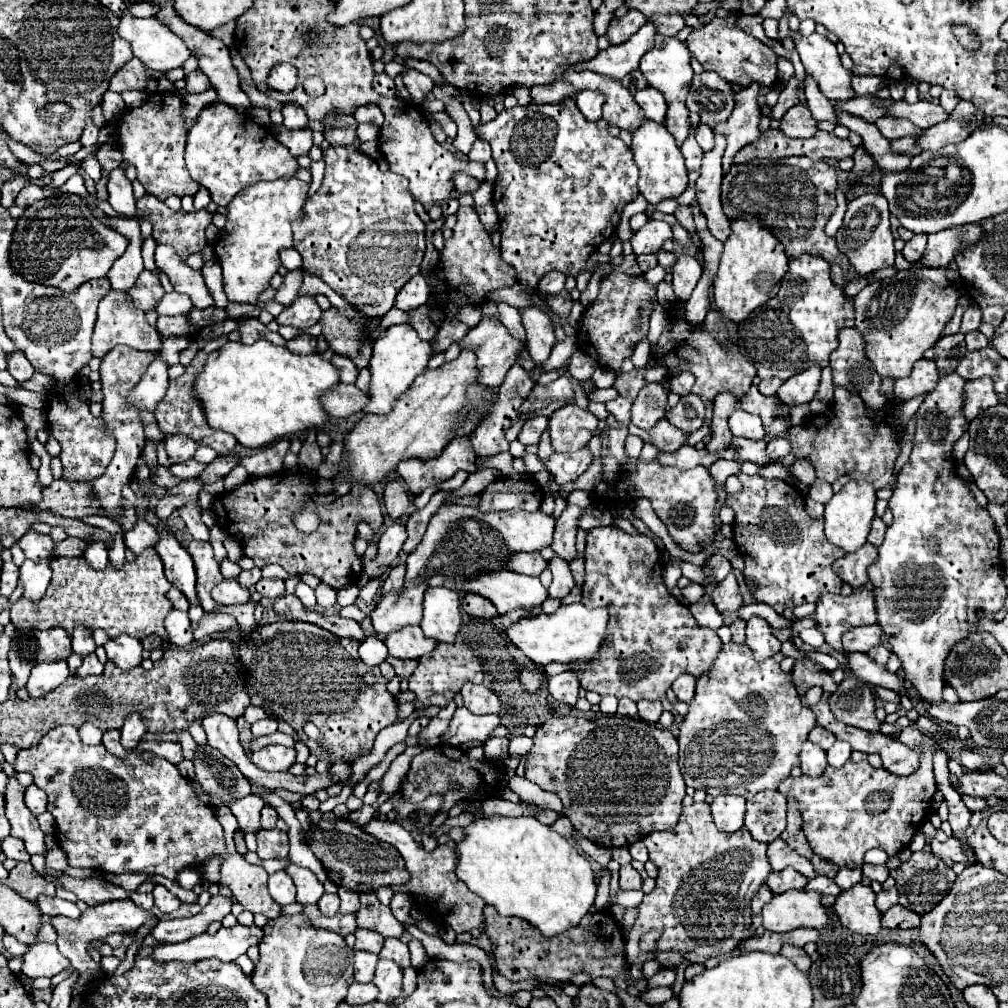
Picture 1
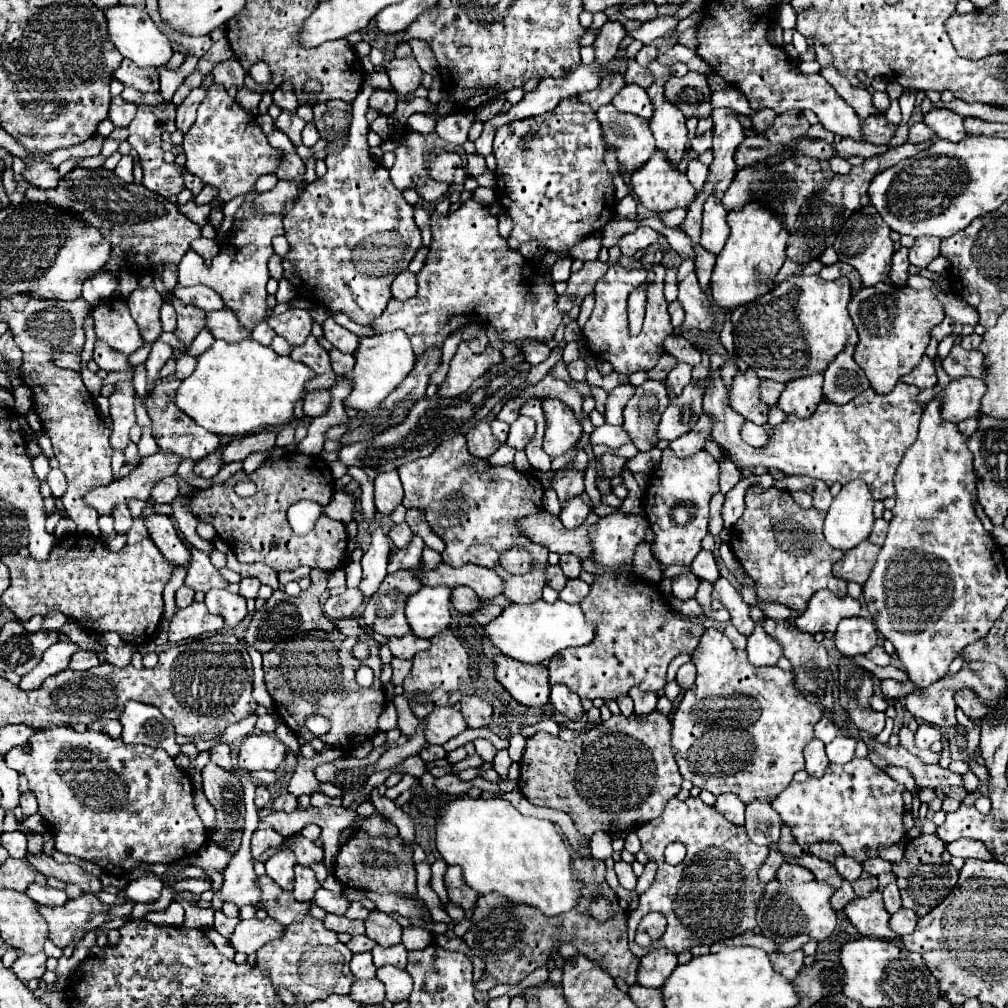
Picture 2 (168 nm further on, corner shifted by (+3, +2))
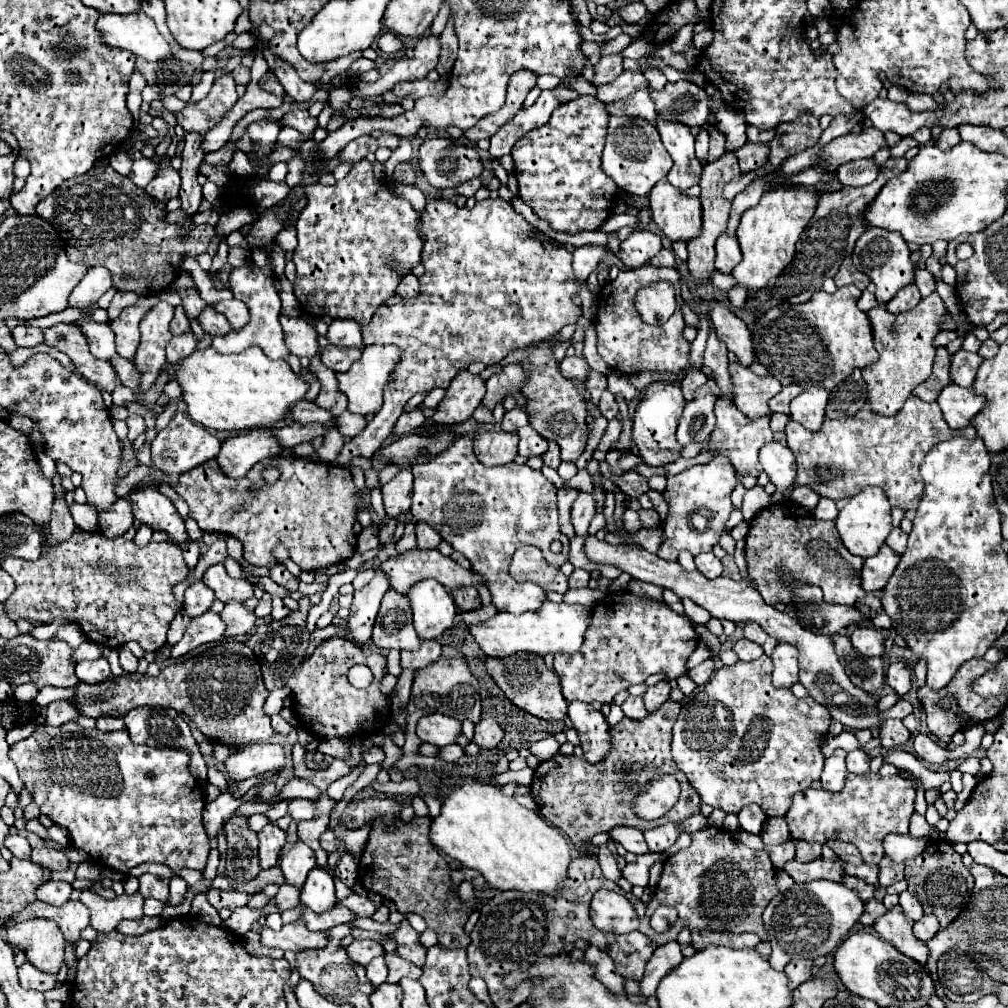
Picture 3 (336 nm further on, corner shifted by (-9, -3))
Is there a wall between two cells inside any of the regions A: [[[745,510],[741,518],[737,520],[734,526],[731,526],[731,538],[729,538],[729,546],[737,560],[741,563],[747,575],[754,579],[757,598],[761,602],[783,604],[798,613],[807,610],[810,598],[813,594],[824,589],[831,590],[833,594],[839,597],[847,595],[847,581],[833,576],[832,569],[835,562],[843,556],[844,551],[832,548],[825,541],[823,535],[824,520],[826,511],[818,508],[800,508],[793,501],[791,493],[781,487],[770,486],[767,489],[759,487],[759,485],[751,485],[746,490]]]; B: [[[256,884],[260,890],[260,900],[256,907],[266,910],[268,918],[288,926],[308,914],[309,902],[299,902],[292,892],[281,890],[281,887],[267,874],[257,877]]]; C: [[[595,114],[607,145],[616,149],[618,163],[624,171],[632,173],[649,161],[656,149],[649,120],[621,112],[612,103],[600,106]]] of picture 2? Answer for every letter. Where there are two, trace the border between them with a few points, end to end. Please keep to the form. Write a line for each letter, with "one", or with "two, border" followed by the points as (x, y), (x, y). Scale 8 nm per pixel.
A: one
B: one
C: one

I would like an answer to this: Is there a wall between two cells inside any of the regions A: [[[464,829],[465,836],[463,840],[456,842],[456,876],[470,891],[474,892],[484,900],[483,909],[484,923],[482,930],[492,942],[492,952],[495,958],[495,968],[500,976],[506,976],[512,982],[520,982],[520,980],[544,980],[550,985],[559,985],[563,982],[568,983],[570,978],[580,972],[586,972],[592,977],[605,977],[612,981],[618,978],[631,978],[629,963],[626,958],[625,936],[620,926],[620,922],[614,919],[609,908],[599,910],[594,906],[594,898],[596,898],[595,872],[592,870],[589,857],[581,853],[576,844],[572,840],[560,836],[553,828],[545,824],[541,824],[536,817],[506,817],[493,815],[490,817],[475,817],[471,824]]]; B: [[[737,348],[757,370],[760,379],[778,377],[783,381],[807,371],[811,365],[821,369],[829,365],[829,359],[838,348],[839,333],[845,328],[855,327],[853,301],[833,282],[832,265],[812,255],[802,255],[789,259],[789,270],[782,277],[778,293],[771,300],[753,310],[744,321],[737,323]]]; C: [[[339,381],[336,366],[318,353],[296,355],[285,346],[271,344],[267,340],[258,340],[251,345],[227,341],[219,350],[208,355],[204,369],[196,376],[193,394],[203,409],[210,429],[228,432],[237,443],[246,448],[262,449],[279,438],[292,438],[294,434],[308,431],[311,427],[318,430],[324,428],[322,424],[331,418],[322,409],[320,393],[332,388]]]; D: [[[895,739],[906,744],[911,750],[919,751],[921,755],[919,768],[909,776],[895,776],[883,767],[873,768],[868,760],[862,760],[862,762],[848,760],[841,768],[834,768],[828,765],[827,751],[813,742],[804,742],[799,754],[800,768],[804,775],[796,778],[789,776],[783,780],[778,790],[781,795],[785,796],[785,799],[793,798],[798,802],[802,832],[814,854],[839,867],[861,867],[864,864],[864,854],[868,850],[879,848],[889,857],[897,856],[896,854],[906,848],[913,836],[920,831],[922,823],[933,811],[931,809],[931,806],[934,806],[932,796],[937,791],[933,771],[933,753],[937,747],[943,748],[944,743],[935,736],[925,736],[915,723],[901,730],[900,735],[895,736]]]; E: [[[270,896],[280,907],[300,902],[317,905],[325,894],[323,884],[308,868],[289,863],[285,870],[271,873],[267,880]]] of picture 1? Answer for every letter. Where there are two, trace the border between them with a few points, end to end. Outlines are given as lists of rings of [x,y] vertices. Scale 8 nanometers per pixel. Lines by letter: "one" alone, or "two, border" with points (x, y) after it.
A: two, border (485, 905), (491, 905), (501, 915), (523, 918), (548, 936), (577, 924), (593, 905)
B: one
C: one
D: two, border (828, 765), (819, 775), (804, 775)
E: two, border (285, 868), (286, 873), (294, 884), (296, 901)

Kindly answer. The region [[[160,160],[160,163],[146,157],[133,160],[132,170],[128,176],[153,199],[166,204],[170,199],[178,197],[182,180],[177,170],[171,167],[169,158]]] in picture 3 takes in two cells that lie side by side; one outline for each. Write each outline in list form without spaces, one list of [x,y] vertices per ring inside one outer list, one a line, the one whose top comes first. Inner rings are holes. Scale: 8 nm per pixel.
[[[141,157],[137,161],[133,160],[132,170],[128,176],[137,187],[145,188],[149,182],[152,182],[154,176],[157,176],[160,169],[159,162],[155,163],[153,159]]]
[[[169,158],[160,160],[160,172],[145,186],[144,190],[153,199],[166,204],[170,199],[178,197],[182,180],[177,170],[171,167]]]

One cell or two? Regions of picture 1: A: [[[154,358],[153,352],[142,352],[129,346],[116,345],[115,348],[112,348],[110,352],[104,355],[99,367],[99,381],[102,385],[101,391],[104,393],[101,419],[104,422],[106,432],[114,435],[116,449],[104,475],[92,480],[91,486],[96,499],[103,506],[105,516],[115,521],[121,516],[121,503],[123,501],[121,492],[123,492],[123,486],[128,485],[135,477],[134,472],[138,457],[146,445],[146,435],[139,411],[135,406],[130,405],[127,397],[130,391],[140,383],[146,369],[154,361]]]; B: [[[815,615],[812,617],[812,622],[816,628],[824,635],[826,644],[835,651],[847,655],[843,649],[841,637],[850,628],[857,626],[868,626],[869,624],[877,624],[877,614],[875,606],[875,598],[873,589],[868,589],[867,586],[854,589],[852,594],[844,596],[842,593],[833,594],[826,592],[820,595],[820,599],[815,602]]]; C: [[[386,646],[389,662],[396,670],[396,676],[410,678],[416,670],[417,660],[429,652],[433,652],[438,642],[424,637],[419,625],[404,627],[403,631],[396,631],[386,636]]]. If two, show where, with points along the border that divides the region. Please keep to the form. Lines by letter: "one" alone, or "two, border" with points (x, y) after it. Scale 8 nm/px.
A: one
B: one
C: two, border (389, 655), (403, 659), (413, 658), (416, 661)

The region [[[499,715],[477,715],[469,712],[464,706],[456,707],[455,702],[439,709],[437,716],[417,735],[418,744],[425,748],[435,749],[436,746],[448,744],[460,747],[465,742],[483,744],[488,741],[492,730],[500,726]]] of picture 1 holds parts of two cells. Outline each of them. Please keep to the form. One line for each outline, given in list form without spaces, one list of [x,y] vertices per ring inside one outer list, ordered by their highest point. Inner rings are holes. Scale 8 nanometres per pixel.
[[[452,701],[448,706],[439,709],[437,716],[431,717],[430,722],[420,730],[420,733],[417,735],[417,745],[429,749],[435,749],[436,746],[441,745],[442,733],[448,728],[456,708],[455,702]]]
[[[462,706],[456,708],[446,731],[442,733],[441,743],[460,747],[465,742],[483,744],[488,741],[492,730],[500,726],[499,715],[477,715]]]

